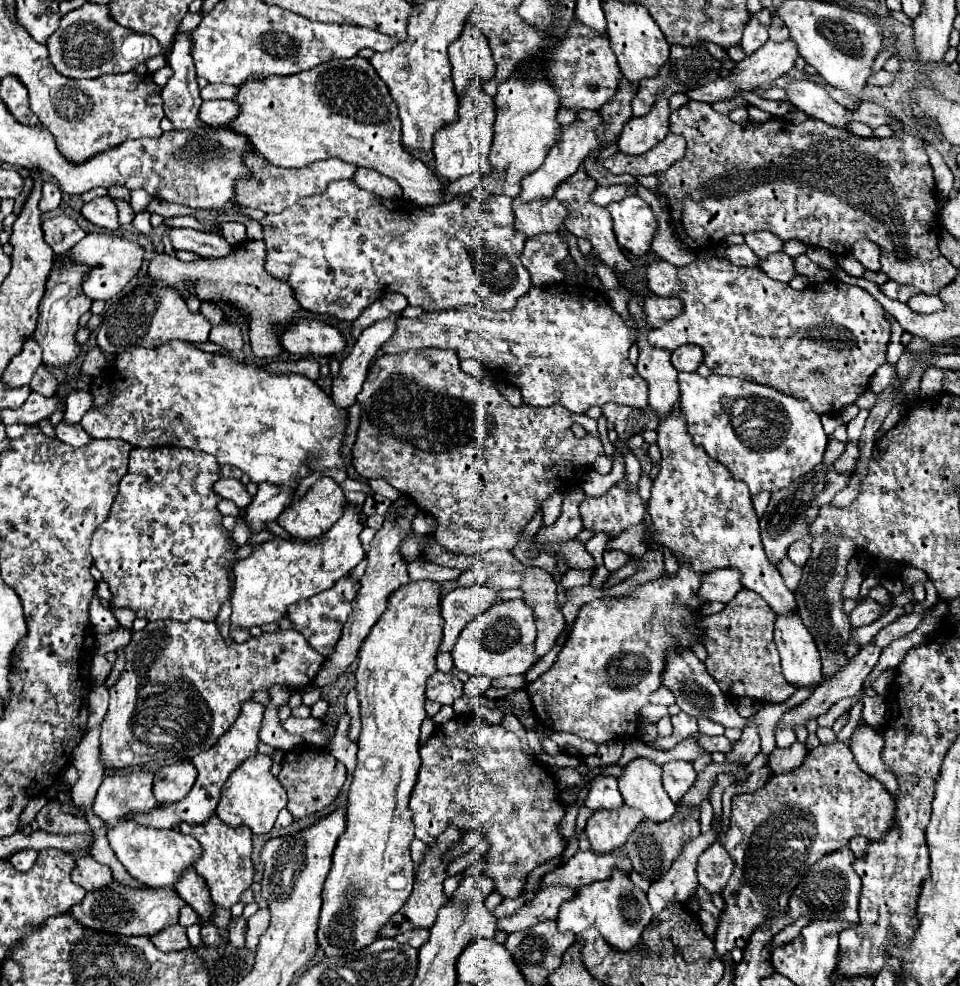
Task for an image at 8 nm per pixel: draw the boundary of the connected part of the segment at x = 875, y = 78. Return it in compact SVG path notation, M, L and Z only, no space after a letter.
M881 69L880 71L869 77L867 83L870 86L886 86L894 81L894 77L896 77L895 74Z

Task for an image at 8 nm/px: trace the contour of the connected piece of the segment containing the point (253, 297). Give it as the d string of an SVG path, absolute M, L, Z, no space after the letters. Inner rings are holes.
M244 241L234 247L234 251L224 259L196 259L192 263L184 263L180 259L168 257L166 253L156 253L150 261L150 277L156 281L164 281L172 287L186 287L188 279L194 279L194 293L200 301L214 301L212 295L218 297L216 305L236 305L250 317L250 343L256 357L272 359L282 353L278 343L280 333L306 315L304 309L292 299L292 289L278 279L272 279L264 271L264 241Z

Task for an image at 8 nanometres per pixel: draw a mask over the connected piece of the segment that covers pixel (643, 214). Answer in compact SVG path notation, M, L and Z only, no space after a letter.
M632 195L628 199L610 203L608 209L614 221L614 235L620 247L636 257L648 253L650 243L658 231L656 215L650 205L638 195Z

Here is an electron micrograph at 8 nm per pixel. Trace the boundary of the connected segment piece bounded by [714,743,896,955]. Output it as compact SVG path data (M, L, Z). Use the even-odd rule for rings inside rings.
M820 743L808 751L798 769L770 775L762 789L732 797L728 831L718 835L734 859L734 873L722 891L726 909L714 935L718 955L734 947L744 949L752 931L772 911L788 909L790 891L802 879L798 867L814 865L822 855L848 845L856 835L874 841L892 827L894 797L880 781L864 773L850 753L846 743Z

